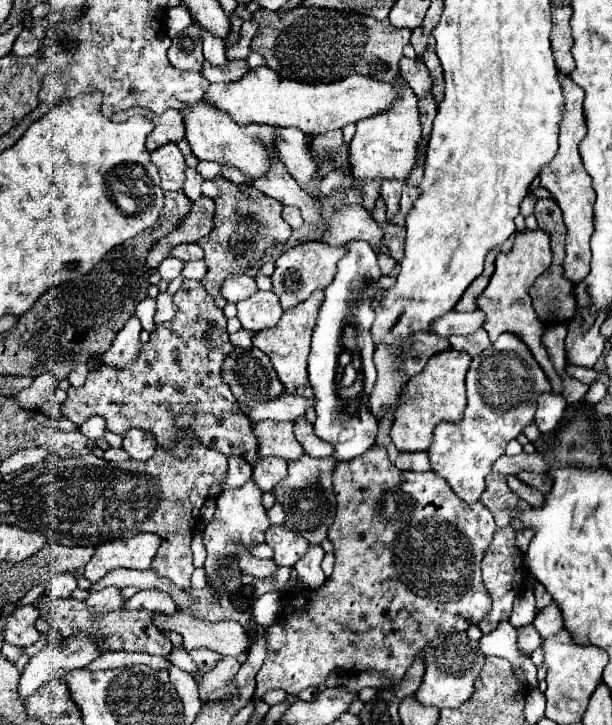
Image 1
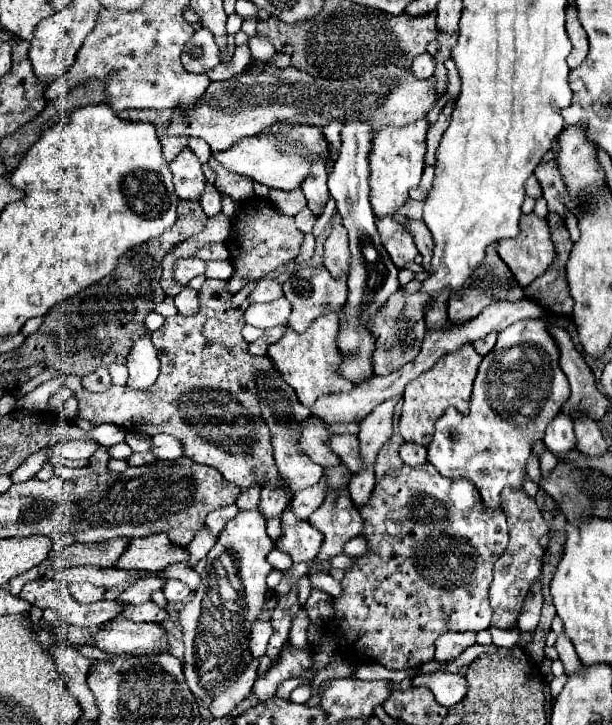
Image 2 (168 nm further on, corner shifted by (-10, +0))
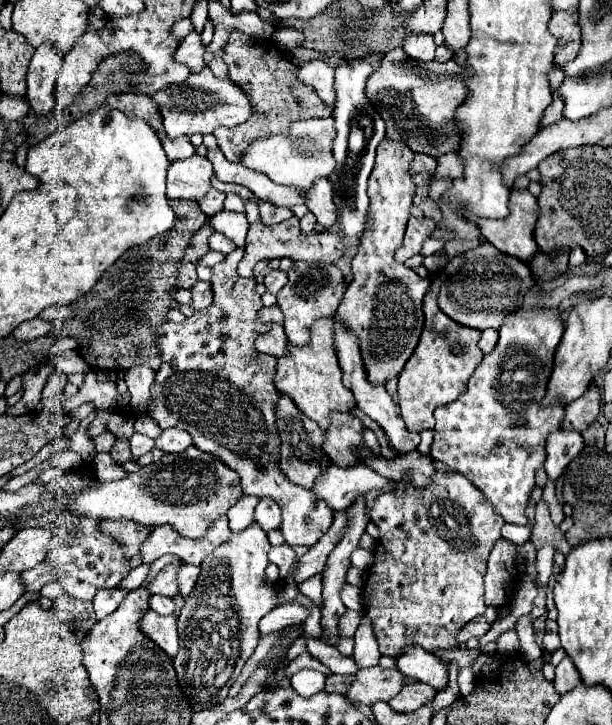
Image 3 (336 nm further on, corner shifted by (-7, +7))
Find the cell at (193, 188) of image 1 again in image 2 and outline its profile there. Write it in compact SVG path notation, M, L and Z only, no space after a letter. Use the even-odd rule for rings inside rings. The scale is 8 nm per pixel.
M206 183L206 191L200 197L200 205L208 217L220 213L220 201L222 201L222 195L216 191L216 187L212 183Z

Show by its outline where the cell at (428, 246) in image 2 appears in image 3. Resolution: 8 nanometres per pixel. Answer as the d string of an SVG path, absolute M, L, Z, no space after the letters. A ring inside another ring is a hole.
M439 250L433 254L437 260L443 262L441 270L435 274L429 274L431 280L431 290L425 296L423 312L425 312L425 328L421 334L421 340L411 354L411 360L407 360L401 376L399 376L399 410L401 418L407 424L407 430L421 434L423 430L431 430L435 424L433 410L437 406L443 406L447 402L457 400L459 394L467 390L469 376L473 370L479 366L483 360L483 352L479 350L479 330L465 328L461 324L455 324L451 318L447 318L441 308L437 306L437 296L439 296L439 286L445 280L443 268L451 260L445 250Z

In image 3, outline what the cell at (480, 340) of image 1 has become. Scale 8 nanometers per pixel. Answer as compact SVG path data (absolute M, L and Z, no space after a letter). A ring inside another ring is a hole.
M493 328L483 330L481 340L479 340L479 348L487 354L487 352L491 352L491 348L495 348L495 344L497 344L497 330L493 330Z

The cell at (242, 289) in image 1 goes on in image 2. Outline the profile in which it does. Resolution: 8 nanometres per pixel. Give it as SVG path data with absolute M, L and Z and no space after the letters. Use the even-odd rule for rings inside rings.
M260 279L256 289L248 295L248 301L274 301L282 297L282 285L276 279Z

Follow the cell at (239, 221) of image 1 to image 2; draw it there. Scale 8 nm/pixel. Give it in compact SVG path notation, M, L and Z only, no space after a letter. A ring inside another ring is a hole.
M256 199L256 203L246 205L236 215L232 233L226 241L226 245L230 249L230 261L236 269L234 275L228 279L228 291L232 295L236 295L246 283L258 281L258 279L266 277L268 273L294 263L296 257L300 255L302 241L304 241L304 233L298 231L298 227L294 225L294 217L286 217L286 215L278 213L270 205L270 201Z

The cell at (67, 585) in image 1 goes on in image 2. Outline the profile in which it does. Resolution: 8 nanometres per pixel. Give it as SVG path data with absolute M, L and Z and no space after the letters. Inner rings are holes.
M72 583L70 593L78 603L94 603L104 599L104 589L92 583Z

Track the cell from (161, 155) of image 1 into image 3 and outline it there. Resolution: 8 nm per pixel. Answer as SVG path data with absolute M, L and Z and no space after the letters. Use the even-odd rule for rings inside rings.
M193 154L185 160L175 160L169 166L167 176L167 196L169 198L185 198L185 200L201 200L211 186L213 168L207 158Z

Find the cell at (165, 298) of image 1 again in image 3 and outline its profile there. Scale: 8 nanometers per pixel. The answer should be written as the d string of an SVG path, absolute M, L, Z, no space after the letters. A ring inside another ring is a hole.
M199 280L199 282L191 288L191 298L193 298L191 306L193 306L195 310L207 308L207 306L213 302L213 296L211 296L211 284Z

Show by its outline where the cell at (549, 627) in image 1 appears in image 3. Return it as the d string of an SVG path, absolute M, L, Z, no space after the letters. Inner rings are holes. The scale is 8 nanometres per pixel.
M565 656L565 658L559 662L559 666L555 668L555 680L553 680L553 684L555 684L557 692L563 694L563 692L571 690L579 680L581 680L581 676L579 676L579 672L577 672L573 660L571 660L569 656Z

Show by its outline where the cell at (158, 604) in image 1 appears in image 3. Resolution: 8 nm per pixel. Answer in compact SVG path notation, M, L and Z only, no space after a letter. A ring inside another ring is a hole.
M183 564L183 566L179 568L177 582L179 582L179 592L181 592L183 596L187 596L187 594L193 590L193 586L195 586L195 582L197 582L197 576L199 576L199 566Z

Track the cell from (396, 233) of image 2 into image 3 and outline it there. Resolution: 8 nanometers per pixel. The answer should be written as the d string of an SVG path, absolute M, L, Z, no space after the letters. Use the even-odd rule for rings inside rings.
M409 218L403 244L401 244L401 248L395 252L395 260L397 260L397 262L405 262L407 258L419 254L423 240L429 238L435 228L437 228L435 222L429 220L429 218Z

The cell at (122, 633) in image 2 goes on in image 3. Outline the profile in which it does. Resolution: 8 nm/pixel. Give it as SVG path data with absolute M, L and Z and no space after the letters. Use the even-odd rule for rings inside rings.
M149 610L139 620L137 628L151 638L169 658L175 658L179 650L179 638L177 638L177 618L175 616L161 616L155 610Z

